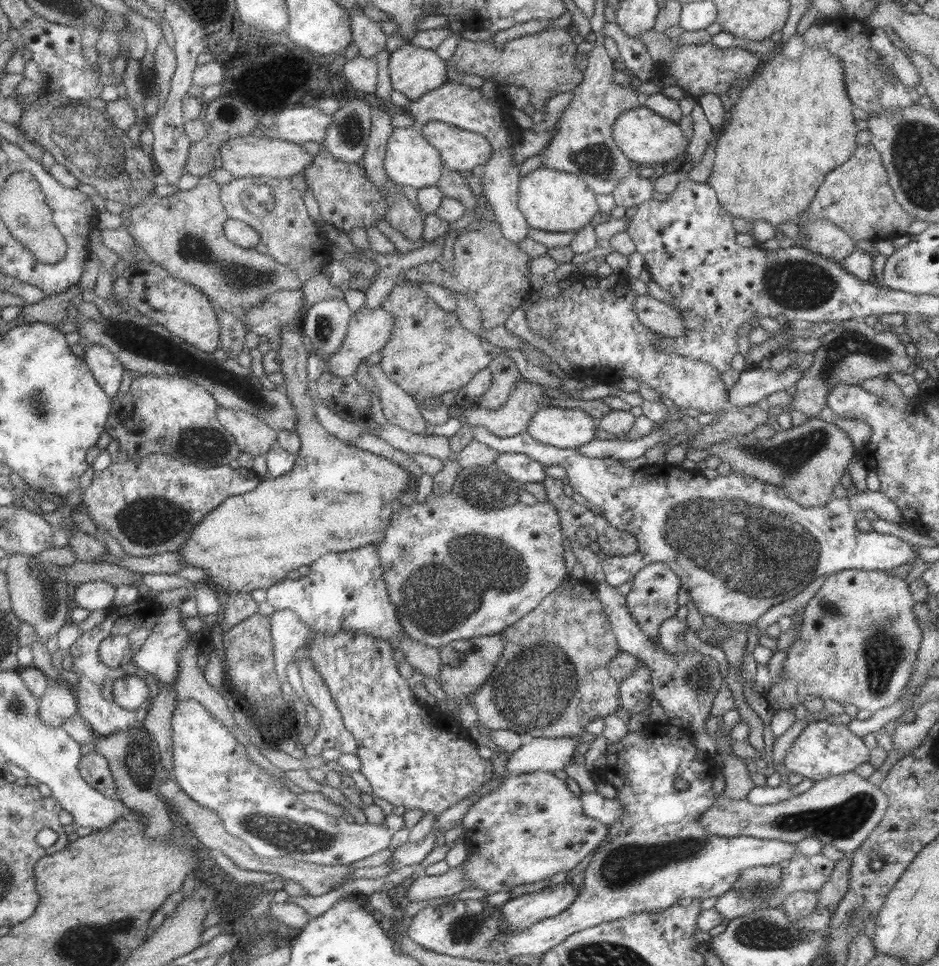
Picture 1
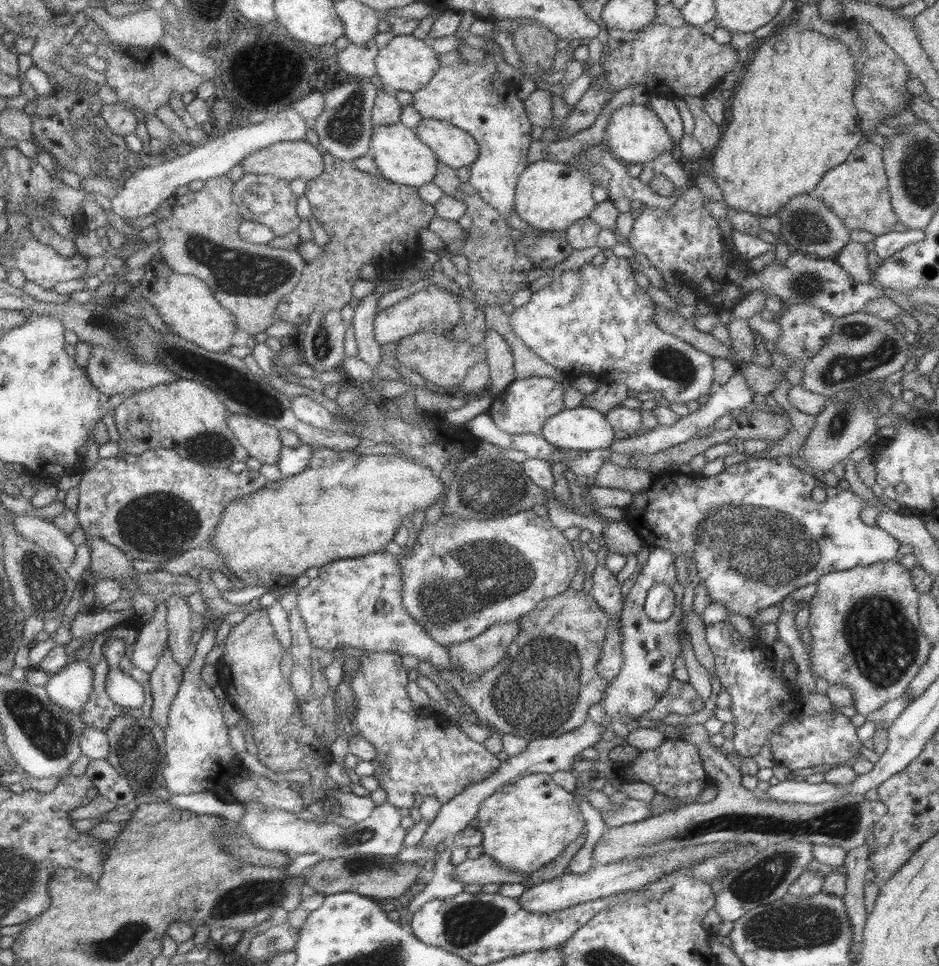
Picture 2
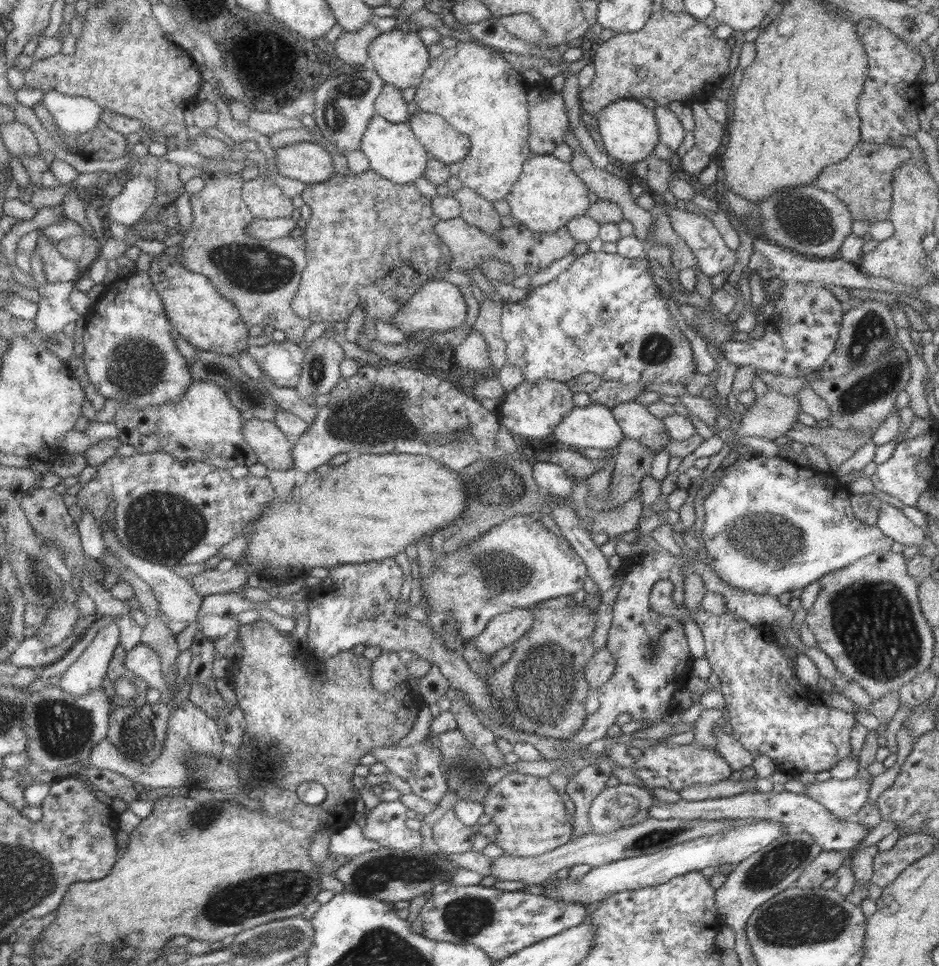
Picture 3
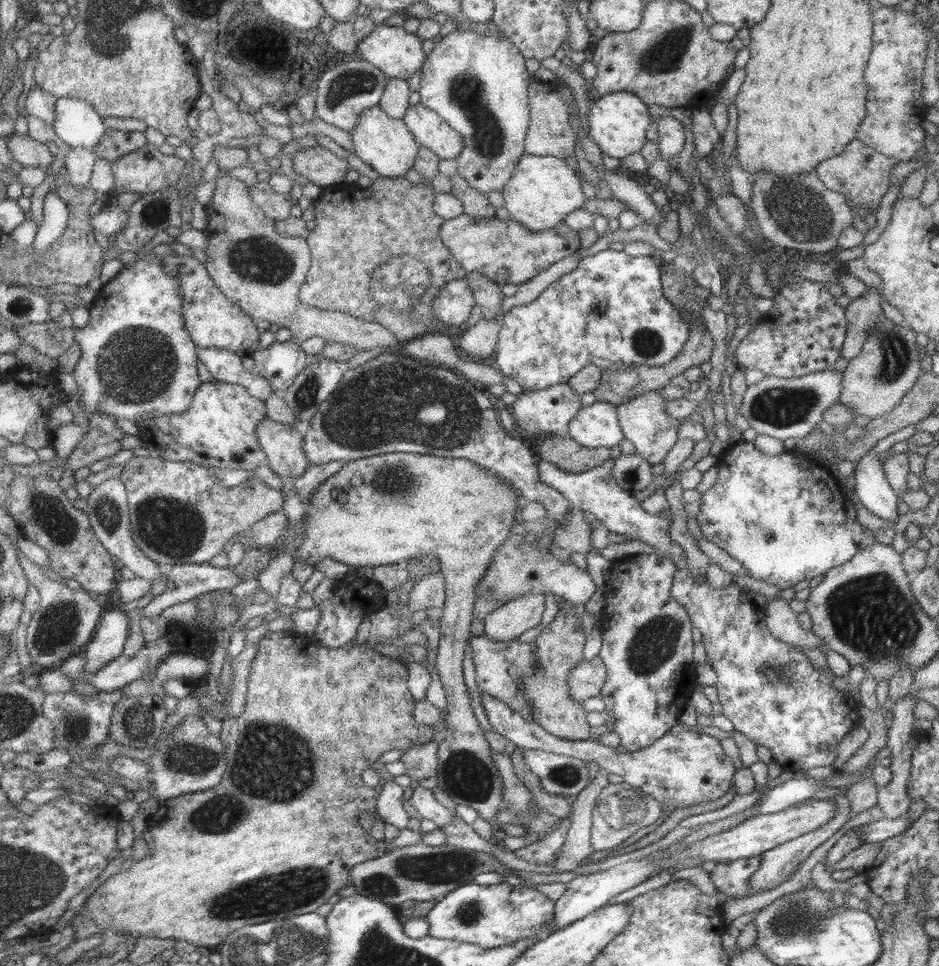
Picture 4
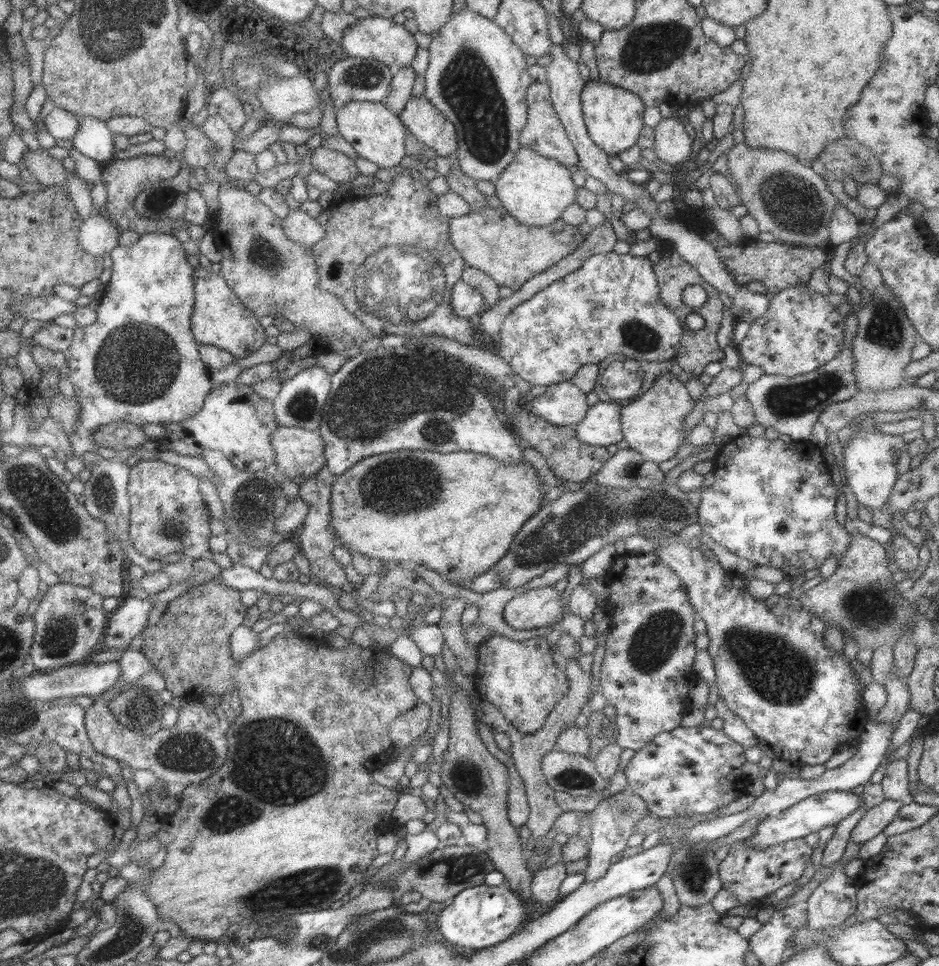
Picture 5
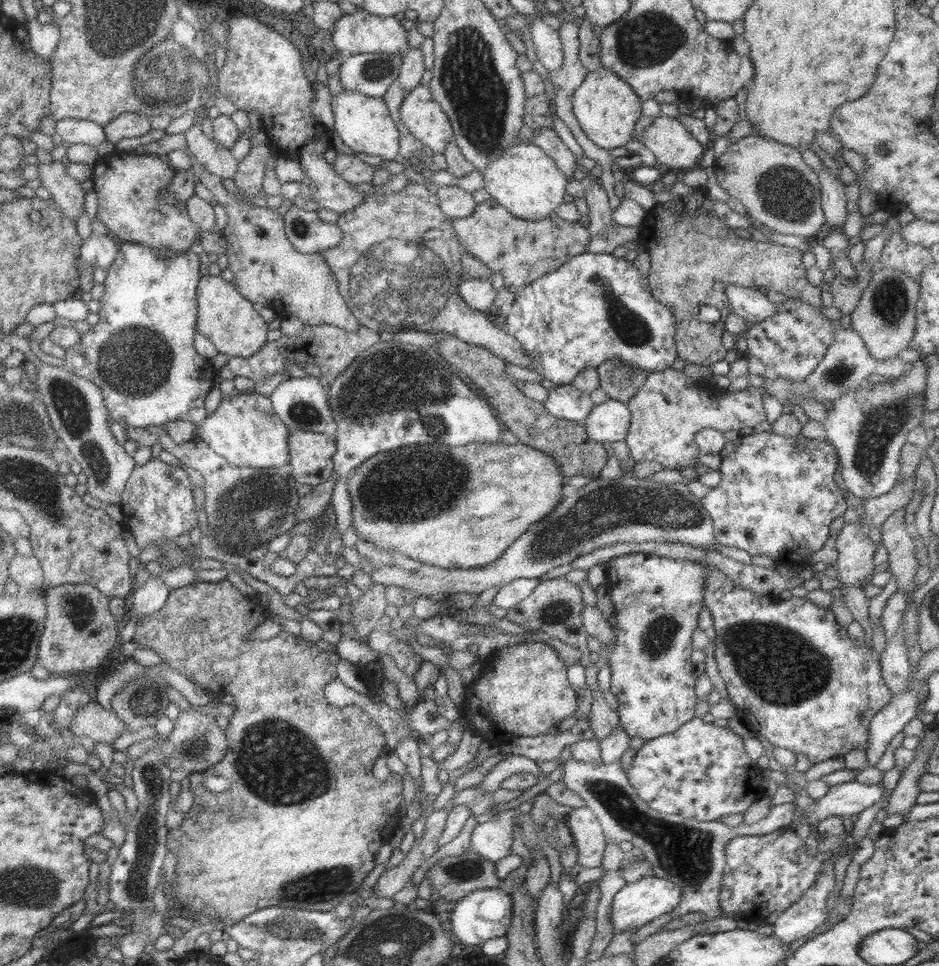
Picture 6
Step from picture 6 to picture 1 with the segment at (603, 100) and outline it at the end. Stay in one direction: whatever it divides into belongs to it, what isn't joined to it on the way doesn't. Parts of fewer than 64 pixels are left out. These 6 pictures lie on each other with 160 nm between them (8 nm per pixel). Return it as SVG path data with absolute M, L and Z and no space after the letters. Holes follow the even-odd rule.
M644 104L637 108L626 110L613 122L612 137L619 150L630 160L632 165L643 166L665 166L669 160L683 154L688 140L679 129L678 124L665 120L656 115Z

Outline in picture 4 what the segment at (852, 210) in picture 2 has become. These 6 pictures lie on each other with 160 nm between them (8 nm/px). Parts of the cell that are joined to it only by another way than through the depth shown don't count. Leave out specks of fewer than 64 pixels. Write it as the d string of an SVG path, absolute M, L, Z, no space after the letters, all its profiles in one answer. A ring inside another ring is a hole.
M855 138L843 152L817 164L813 173L829 190L842 194L846 201L849 200L857 208L866 206L869 212L875 213L881 197L890 186L890 172L897 163L895 157L885 156Z

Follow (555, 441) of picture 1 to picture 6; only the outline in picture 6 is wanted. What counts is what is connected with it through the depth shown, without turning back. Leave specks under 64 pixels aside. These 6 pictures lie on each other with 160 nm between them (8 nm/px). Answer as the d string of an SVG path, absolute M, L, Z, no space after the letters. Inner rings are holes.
M608 399L594 405L581 423L591 440L610 443L624 440L630 425L630 416L629 408L623 399Z

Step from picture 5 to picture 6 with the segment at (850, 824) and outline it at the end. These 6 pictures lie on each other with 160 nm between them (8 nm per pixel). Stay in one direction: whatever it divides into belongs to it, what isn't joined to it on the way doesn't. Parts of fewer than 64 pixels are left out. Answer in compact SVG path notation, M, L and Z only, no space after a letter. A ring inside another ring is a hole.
M833 860L823 864L815 884L799 900L778 913L772 924L772 934L779 943L799 943L827 918L826 896L835 887L833 864Z

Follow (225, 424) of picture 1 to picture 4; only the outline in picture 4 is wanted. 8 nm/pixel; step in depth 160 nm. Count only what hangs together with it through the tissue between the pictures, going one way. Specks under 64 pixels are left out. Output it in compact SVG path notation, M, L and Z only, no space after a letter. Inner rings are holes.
M265 418L255 425L254 431L267 457L267 466L275 475L296 479L310 466L303 454L301 428Z

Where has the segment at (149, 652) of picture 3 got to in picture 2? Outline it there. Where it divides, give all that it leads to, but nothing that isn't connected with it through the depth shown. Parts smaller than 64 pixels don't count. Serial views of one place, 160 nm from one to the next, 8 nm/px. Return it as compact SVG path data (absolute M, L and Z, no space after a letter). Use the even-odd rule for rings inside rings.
M157 603L155 614L151 620L139 627L138 635L131 652L131 662L150 673L160 656L163 654L164 646L168 646L168 630L165 622L165 603Z

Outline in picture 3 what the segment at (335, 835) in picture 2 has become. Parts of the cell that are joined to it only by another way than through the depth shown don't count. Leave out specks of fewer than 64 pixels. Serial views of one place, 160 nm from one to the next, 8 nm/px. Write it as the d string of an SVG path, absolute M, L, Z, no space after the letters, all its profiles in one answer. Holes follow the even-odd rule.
M401 801L379 802L364 818L363 828L359 828L363 838L376 842L379 847L399 851L409 851L421 846L423 838L419 830L409 830L405 826L407 808Z

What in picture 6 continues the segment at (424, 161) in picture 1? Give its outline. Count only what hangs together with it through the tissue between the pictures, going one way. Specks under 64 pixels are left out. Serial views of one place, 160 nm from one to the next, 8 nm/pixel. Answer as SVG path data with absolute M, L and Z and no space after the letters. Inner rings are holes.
M358 92L341 93L331 99L334 128L339 140L354 153L379 156L384 161L393 161L398 153L398 128L390 117L387 105L382 98L363 96Z

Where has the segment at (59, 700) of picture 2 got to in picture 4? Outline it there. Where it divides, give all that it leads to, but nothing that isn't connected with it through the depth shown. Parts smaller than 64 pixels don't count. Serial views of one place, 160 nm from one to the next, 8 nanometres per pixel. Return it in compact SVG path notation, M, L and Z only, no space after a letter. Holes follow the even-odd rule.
M105 609L90 641L84 646L82 672L95 672L122 654L128 635L128 620L121 609Z

